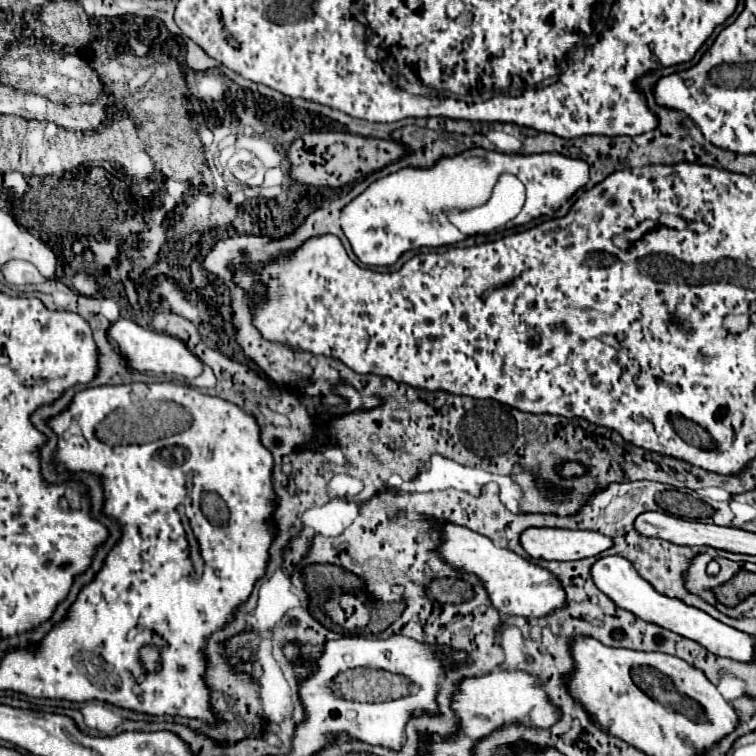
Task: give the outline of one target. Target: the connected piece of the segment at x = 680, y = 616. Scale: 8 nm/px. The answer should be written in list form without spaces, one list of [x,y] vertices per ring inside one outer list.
[[[606,555],[606,557],[598,557],[596,563],[592,565],[592,581],[594,585],[606,593],[618,607],[638,615],[640,619],[648,621],[648,623],[656,623],[664,629],[670,629],[672,633],[680,633],[682,637],[688,637],[690,641],[700,643],[704,649],[708,649],[710,653],[718,655],[718,657],[728,657],[728,659],[736,659],[736,661],[752,661],[754,655],[754,641],[752,637],[748,637],[746,633],[740,633],[716,619],[712,619],[710,615],[706,615],[700,609],[688,607],[678,599],[670,599],[660,595],[658,591],[654,591],[654,587],[650,583],[646,583],[632,567],[632,563],[620,555]]]

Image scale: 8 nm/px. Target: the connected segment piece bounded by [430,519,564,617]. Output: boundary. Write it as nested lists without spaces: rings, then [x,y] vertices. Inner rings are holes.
[[[430,519],[432,527],[440,531],[440,543],[436,547],[438,557],[448,563],[458,573],[476,575],[492,603],[502,615],[522,615],[522,617],[544,617],[554,609],[564,605],[564,591],[558,579],[544,567],[508,551],[496,547],[488,537],[470,531],[468,527],[456,523],[440,523]]]

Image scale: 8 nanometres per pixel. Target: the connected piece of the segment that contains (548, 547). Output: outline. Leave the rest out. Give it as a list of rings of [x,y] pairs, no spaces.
[[[528,527],[520,533],[520,545],[536,561],[570,561],[582,557],[596,557],[604,549],[612,547],[612,539],[596,531]]]

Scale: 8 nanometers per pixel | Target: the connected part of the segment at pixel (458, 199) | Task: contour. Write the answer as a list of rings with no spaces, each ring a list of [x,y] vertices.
[[[482,147],[466,149],[454,157],[440,157],[432,167],[416,169],[416,167],[404,167],[396,173],[390,173],[378,181],[374,181],[364,193],[360,193],[356,199],[352,199],[340,213],[340,227],[344,235],[348,237],[354,255],[364,265],[394,265],[398,257],[406,251],[420,249],[420,247],[439,248],[444,245],[454,245],[466,238],[450,221],[444,217],[444,209],[470,209],[476,205],[482,205],[490,189],[494,187],[494,181],[498,173],[514,173],[524,185],[526,185],[526,205],[524,209],[508,223],[508,227],[524,225],[536,217],[542,215],[554,215],[554,211],[560,209],[580,187],[588,183],[588,165],[582,159],[572,159],[560,153],[536,153],[536,155],[522,155],[522,153],[498,153],[488,151]]]

